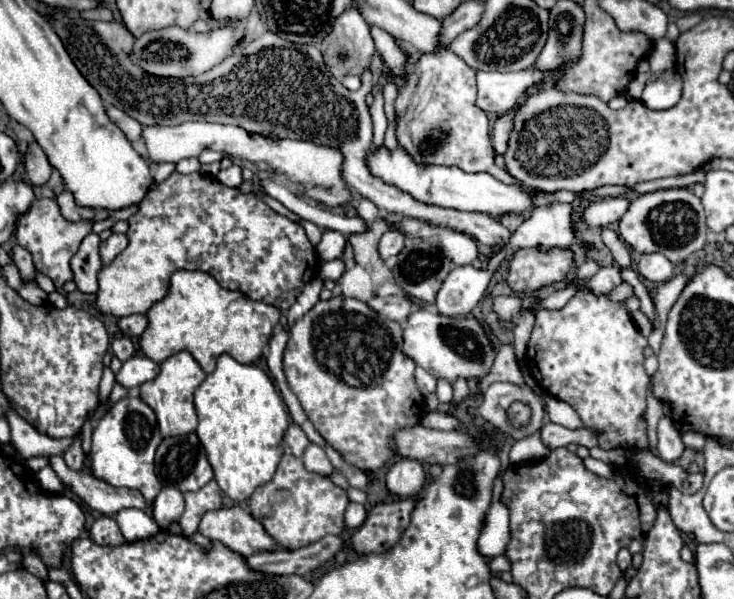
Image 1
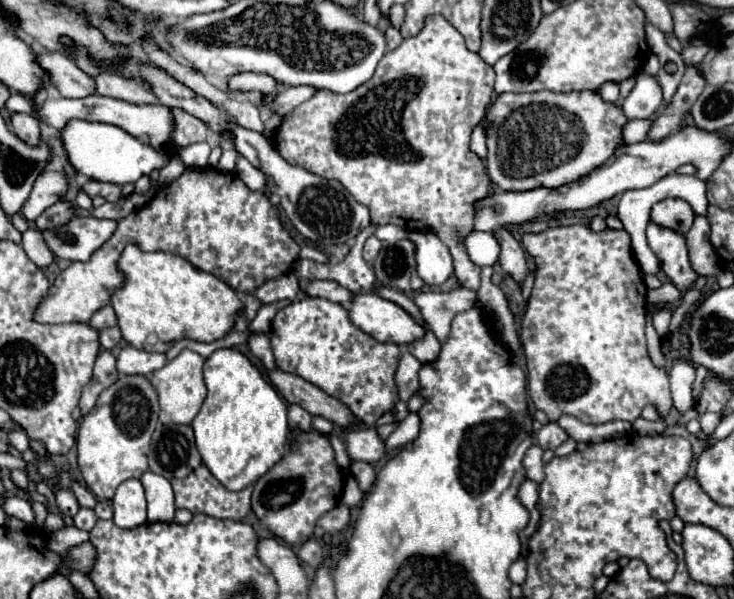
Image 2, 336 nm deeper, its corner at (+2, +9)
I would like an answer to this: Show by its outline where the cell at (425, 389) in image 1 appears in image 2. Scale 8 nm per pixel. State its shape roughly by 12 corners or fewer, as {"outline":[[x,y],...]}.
{"outline":[[404,352],[396,370],[400,400],[418,392],[422,364]]}

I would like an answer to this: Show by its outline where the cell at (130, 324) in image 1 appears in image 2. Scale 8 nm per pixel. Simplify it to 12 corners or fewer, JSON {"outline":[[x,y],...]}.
{"outline":[[112,306],[96,310],[88,324],[96,330],[116,326]]}

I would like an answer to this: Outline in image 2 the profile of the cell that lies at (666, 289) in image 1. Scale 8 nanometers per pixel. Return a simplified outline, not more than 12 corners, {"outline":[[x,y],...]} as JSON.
{"outline":[[696,216],[686,244],[700,276],[718,274],[706,216]]}

